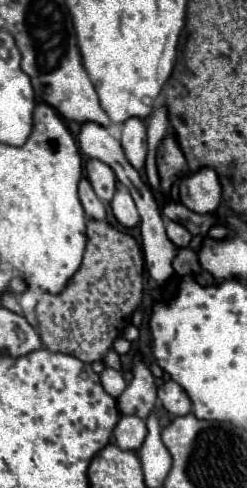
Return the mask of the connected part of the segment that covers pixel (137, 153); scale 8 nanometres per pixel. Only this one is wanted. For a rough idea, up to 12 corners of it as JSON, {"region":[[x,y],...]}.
{"region":[[128,119],[120,145],[138,171],[146,163],[146,121]]}

